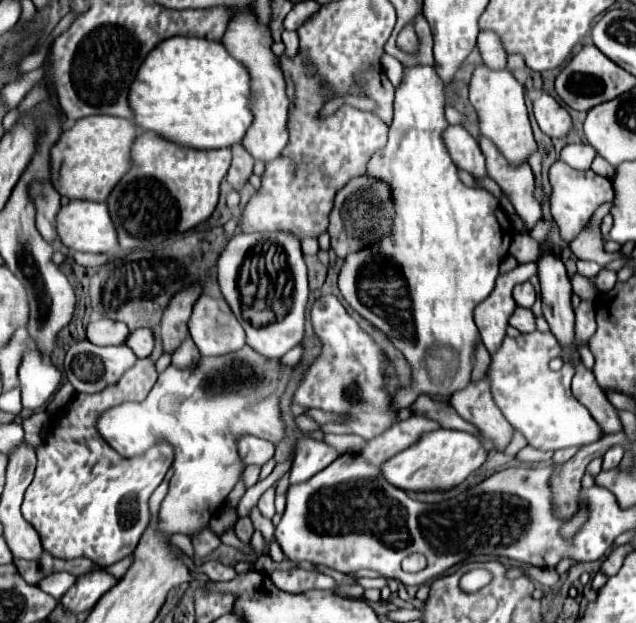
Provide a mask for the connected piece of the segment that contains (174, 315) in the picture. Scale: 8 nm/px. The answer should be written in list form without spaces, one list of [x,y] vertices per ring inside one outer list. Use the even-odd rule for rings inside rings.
[[[189,286],[185,292],[177,292],[175,298],[171,298],[171,304],[167,310],[163,310],[161,318],[161,336],[165,352],[173,352],[179,348],[179,344],[187,338],[187,320],[191,316],[193,304],[201,296],[201,286]]]

